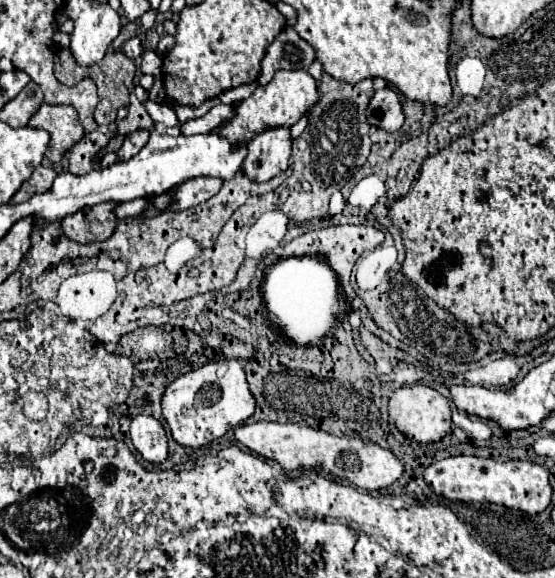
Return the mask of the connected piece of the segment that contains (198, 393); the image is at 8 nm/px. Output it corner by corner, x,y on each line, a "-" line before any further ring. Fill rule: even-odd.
222,359
222,361
208,363
200,369
188,371
186,375
174,379
162,395
162,415
170,427
172,439
182,447
202,447
212,443
212,439
218,439
228,429
234,429
240,423
244,423
254,413
254,407
256,407
256,401
248,389
244,369
236,359

